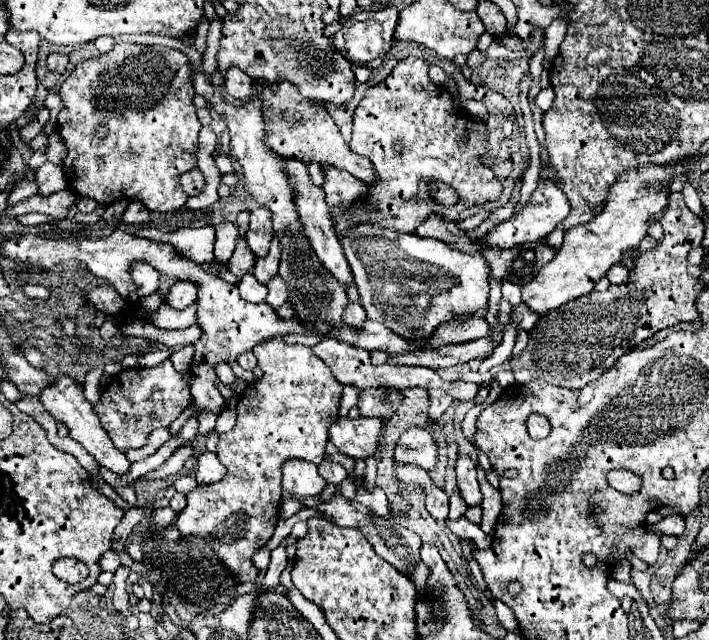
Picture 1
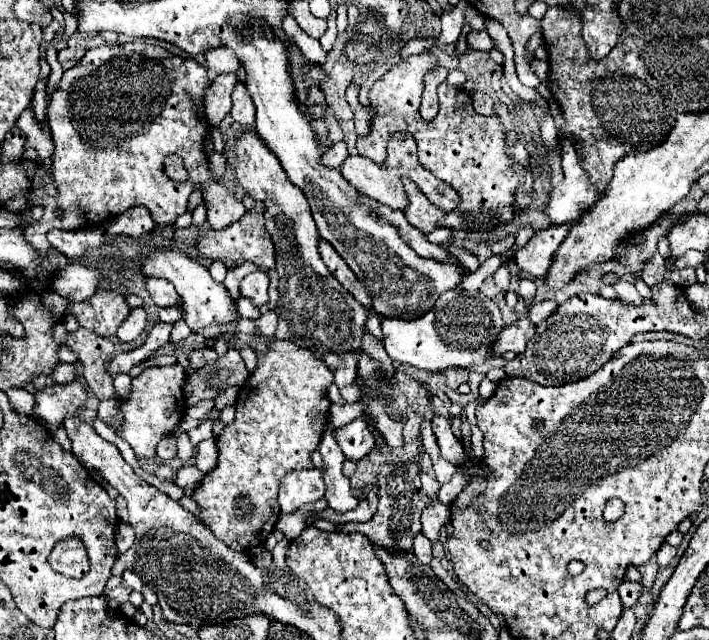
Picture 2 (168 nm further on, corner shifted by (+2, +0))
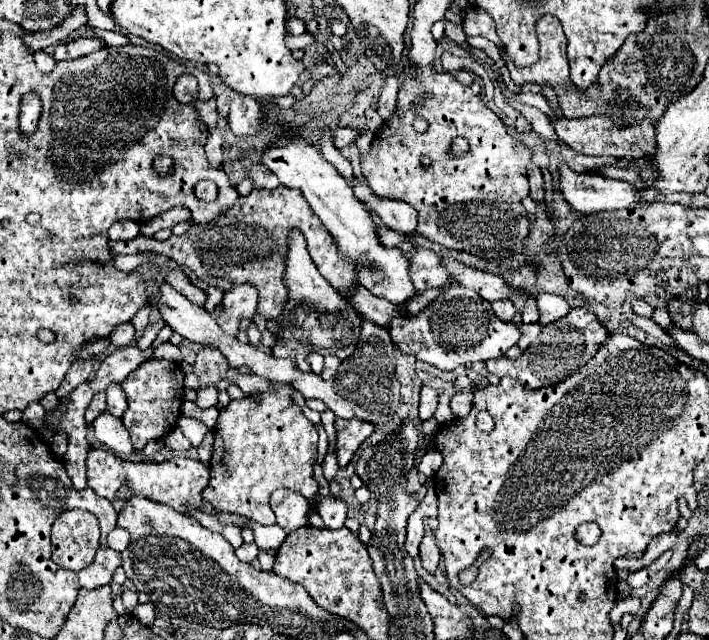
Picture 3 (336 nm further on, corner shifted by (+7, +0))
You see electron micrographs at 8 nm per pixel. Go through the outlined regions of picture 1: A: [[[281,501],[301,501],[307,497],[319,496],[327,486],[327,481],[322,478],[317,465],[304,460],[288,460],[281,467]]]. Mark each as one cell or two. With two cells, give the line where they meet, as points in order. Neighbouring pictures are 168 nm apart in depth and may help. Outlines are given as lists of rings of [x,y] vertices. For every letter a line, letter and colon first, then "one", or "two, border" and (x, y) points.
A: one

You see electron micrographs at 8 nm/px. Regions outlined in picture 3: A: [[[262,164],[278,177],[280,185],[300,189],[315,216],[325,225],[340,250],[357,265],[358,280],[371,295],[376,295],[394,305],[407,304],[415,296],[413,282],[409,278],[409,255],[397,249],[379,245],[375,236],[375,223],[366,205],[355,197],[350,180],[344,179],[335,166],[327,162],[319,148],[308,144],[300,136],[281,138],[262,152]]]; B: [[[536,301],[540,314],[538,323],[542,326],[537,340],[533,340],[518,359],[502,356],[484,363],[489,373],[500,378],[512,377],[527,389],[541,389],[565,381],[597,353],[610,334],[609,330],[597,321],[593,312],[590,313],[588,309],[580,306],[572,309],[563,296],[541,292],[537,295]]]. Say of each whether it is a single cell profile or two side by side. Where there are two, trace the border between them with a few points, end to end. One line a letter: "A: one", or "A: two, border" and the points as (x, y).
A: one
B: two, border (571, 308), (564, 316), (542, 326)

